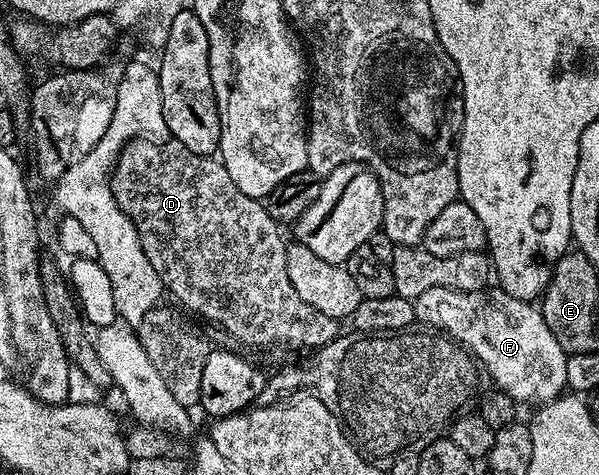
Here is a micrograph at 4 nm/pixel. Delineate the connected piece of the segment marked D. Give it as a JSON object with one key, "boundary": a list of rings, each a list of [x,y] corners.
{"boundary":[[[137,138],[127,144],[116,159],[110,179],[114,198],[135,226],[142,250],[164,283],[167,295],[176,296],[175,303],[181,309],[197,312],[210,323],[225,328],[234,339],[256,348],[289,344],[292,348],[317,350],[341,335],[341,321],[314,310],[314,306],[306,306],[298,298],[298,290],[294,290],[290,274],[286,274],[286,239],[267,207],[242,194],[230,182],[230,174],[226,174],[219,159],[199,156],[175,142],[162,143],[166,142]]]}

